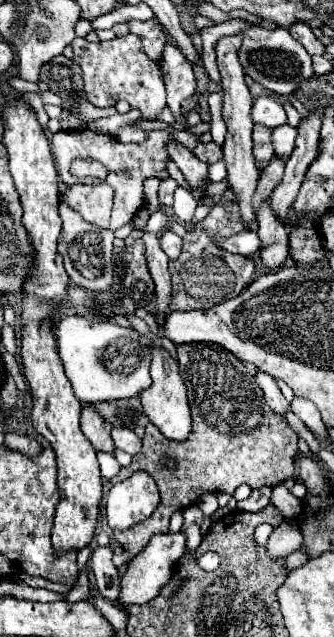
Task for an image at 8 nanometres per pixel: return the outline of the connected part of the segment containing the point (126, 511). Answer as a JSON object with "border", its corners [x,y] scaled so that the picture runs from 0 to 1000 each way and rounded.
{"border":[[[404,739],[362,758],[344,758],[320,777],[320,821],[332,830],[386,830],[440,815],[476,793],[476,771],[440,739]]]}

